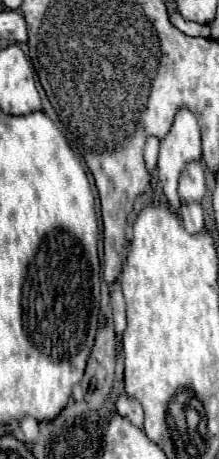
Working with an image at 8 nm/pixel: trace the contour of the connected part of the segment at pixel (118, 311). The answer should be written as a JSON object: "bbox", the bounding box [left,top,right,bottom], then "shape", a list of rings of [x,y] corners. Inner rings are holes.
{"bbox":[111,281,125,351],"shape":[[[119,281],[111,283],[111,307],[113,307],[113,319],[115,319],[115,333],[117,333],[117,347],[121,351],[121,333],[125,329],[125,301],[123,301],[123,293],[121,293],[121,285]]]}

